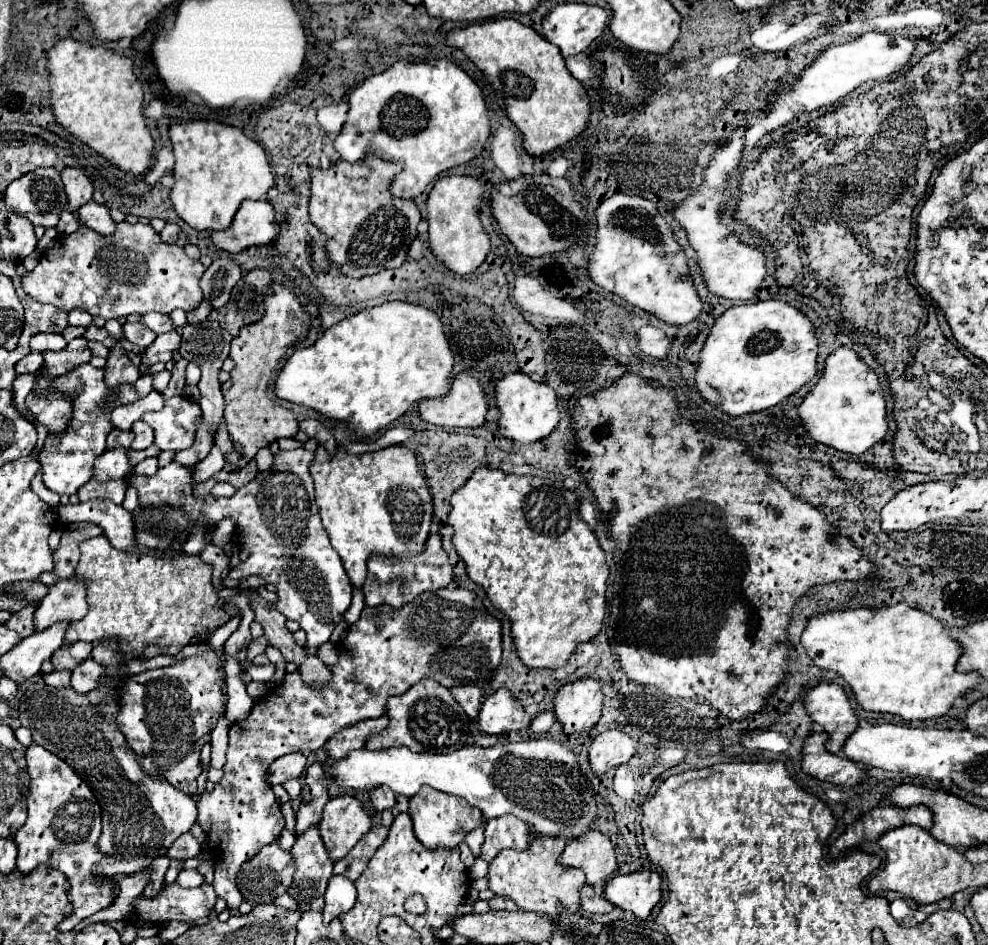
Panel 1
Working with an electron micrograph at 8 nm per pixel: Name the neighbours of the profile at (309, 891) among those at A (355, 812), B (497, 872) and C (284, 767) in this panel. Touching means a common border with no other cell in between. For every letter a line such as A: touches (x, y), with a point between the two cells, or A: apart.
A: touches (324, 845)
B: apart
C: apart

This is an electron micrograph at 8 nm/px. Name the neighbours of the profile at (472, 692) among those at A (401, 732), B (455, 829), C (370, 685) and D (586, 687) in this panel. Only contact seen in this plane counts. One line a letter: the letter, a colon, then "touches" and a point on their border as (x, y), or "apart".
A: touches (460, 705)
B: apart
C: touches (470, 684)
D: apart

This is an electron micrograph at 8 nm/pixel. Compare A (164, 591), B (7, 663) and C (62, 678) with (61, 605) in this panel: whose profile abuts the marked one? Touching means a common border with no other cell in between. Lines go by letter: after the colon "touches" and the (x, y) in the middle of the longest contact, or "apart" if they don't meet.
A: touches (85, 599)
B: touches (52, 624)
C: apart

